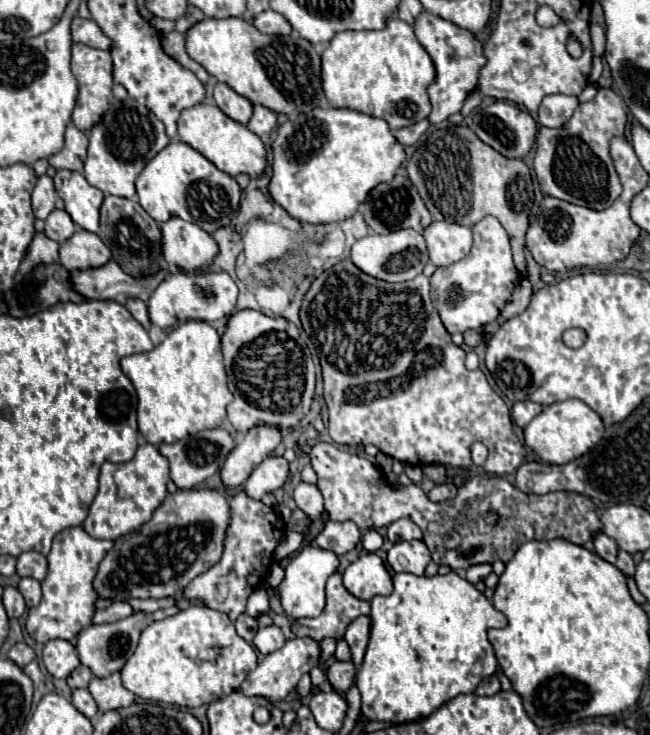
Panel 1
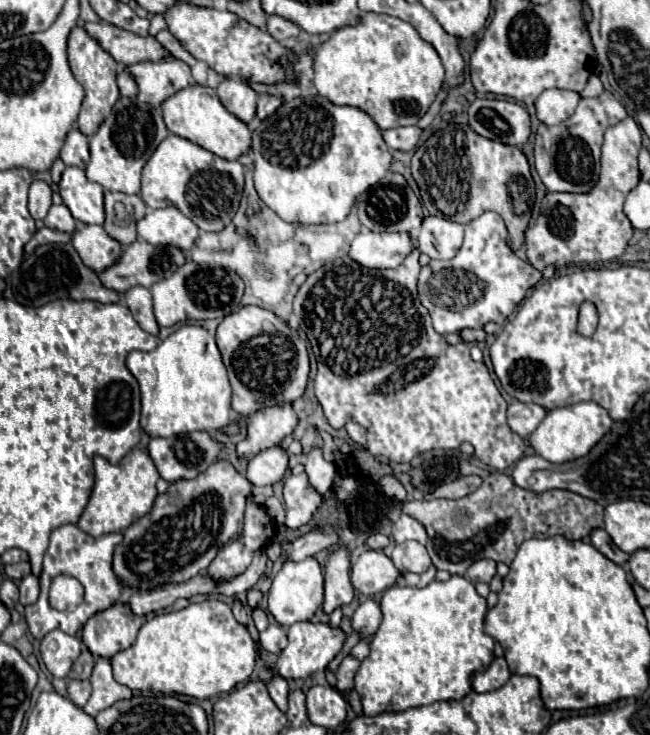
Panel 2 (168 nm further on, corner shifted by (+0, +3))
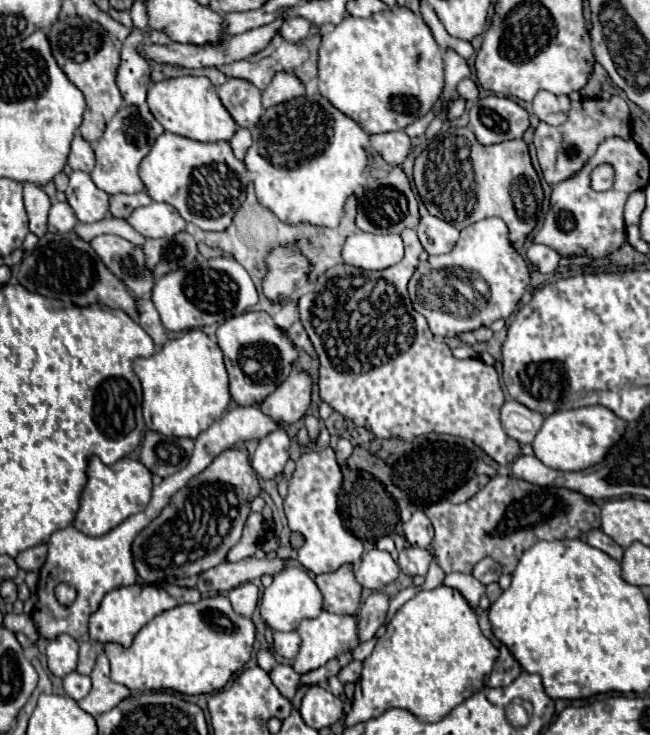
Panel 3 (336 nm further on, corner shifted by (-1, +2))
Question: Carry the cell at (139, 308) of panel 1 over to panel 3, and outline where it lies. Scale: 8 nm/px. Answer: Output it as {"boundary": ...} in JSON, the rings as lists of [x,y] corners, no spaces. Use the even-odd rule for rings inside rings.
{"boundary":[[[140,298],[138,300],[138,308],[140,308],[138,324],[146,330],[146,334],[154,340],[156,346],[162,346],[168,340],[168,336],[166,336],[166,330],[164,330],[162,322],[160,322],[160,316],[158,316],[154,304],[150,300],[142,300]]]}

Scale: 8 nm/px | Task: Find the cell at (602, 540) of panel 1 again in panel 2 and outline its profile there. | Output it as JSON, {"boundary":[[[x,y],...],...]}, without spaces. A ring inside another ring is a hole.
{"boundary":[[[593,529],[591,531],[591,543],[597,551],[601,551],[607,559],[611,559],[617,565],[623,565],[629,559],[627,553],[623,553],[619,547],[615,547],[615,543],[611,541],[611,537],[607,535],[605,529]]]}

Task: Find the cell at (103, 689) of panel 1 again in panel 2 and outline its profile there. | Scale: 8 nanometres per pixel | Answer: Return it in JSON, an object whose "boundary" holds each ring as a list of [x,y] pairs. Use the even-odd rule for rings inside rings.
{"boundary":[[[97,659],[95,661],[95,669],[91,675],[91,685],[93,685],[93,693],[87,701],[87,705],[83,707],[85,713],[89,715],[97,715],[99,711],[111,707],[113,703],[121,701],[121,699],[131,699],[133,693],[129,687],[119,685],[113,677],[111,671],[111,663],[107,659]]]}

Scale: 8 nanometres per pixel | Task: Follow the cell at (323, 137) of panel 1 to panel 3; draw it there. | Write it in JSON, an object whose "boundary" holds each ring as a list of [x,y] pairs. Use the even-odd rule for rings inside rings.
{"boundary":[[[300,96],[290,102],[268,108],[252,130],[252,146],[246,150],[244,164],[254,174],[254,189],[258,202],[272,210],[286,224],[318,224],[338,226],[346,198],[366,182],[368,166],[368,134],[324,96]]]}

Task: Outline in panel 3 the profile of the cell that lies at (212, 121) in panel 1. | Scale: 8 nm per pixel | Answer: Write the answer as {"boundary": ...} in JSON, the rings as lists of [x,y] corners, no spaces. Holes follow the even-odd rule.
{"boundary":[[[180,76],[180,78],[164,78],[160,82],[152,82],[146,100],[150,112],[164,126],[166,132],[180,134],[200,142],[230,140],[234,136],[236,122],[222,106],[216,88],[206,76]]]}

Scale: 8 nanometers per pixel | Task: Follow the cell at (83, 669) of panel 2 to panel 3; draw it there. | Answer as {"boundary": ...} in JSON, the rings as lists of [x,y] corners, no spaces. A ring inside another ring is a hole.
{"boundary":[[[80,642],[80,656],[78,656],[78,672],[90,674],[96,662],[96,650],[92,642]]]}

